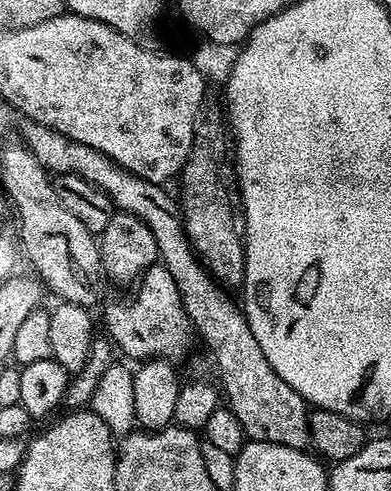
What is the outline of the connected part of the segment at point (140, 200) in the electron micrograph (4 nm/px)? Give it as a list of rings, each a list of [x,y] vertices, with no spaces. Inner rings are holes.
[[[23,120],[21,124],[23,137],[21,140],[26,148],[32,151],[32,155],[36,155],[36,159],[46,170],[54,175],[70,174],[82,177],[99,191],[106,193],[115,210],[136,215],[156,235],[158,261],[168,271],[168,275],[172,275],[172,279],[176,279],[176,291],[180,291],[180,299],[190,317],[193,332],[197,336],[198,333],[202,336],[203,343],[210,348],[210,353],[214,356],[214,365],[218,368],[219,378],[217,377],[217,380],[220,382],[225,404],[234,412],[236,419],[240,419],[240,427],[244,427],[247,438],[251,441],[280,443],[284,447],[292,447],[293,449],[306,449],[311,444],[310,413],[307,401],[292,387],[288,387],[288,383],[284,383],[284,379],[280,379],[280,375],[276,375],[276,371],[272,371],[260,343],[256,343],[256,335],[252,335],[252,327],[248,327],[241,304],[235,298],[233,301],[226,294],[229,292],[214,280],[214,276],[202,266],[201,259],[194,254],[194,248],[186,238],[186,229],[182,225],[182,211],[175,194],[173,197],[168,191],[169,188],[148,183],[146,179],[132,175],[100,151],[96,151],[84,143],[76,143],[48,127],[37,125],[35,121]]]

